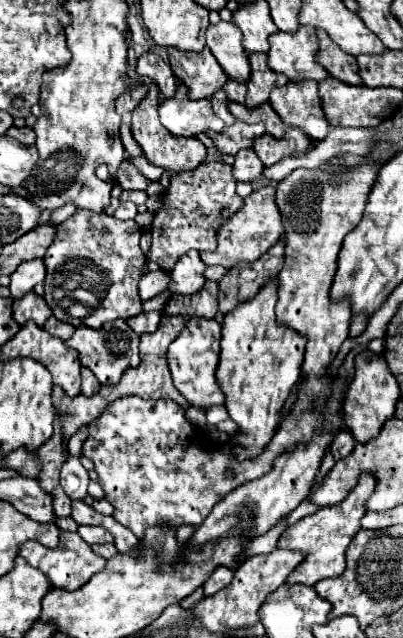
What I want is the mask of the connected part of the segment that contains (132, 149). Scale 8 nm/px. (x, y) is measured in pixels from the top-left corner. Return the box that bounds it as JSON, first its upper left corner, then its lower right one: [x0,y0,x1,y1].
[120,121,144,157]

